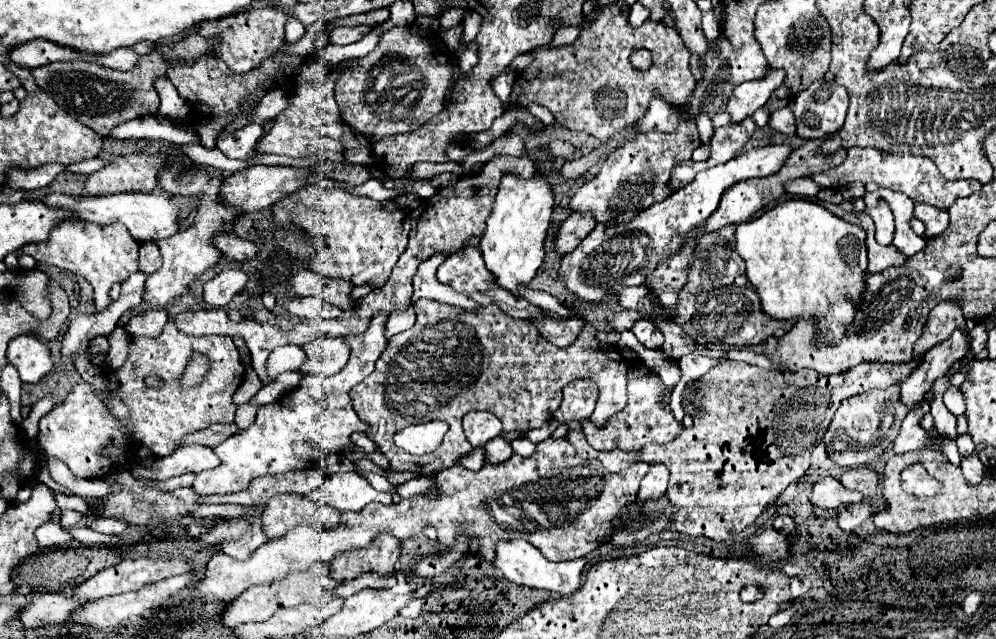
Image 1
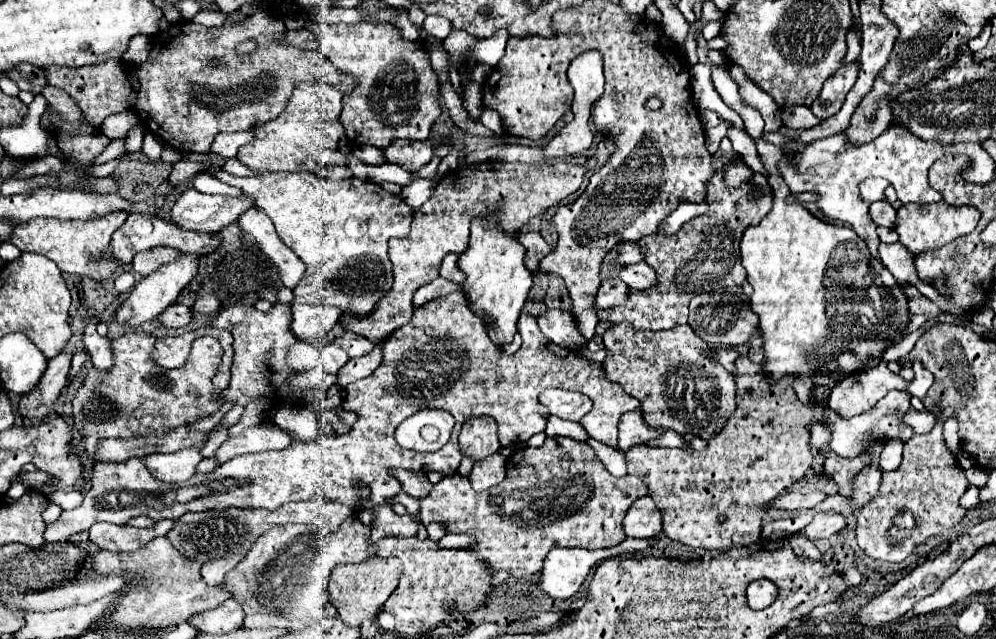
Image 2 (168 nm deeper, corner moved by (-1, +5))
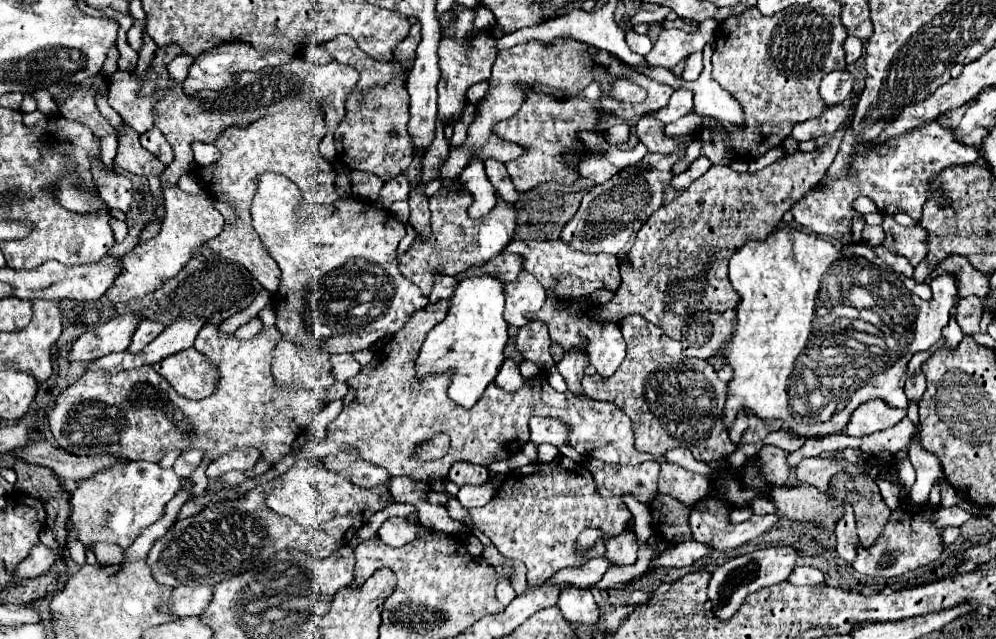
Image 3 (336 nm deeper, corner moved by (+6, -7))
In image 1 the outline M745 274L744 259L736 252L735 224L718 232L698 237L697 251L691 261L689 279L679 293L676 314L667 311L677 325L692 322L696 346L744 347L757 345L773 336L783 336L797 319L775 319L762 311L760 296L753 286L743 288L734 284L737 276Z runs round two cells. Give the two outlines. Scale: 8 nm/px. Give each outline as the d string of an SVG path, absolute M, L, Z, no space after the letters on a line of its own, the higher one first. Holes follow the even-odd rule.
M735 224L726 225L718 232L699 236L697 251L691 261L688 283L679 293L679 306L676 314L673 316L671 312L667 311L667 317L672 318L677 325L684 325L685 322L692 319L696 308L696 300L700 294L733 284L737 276L744 274L744 259L740 257L735 248Z
M729 284L704 292L696 300L695 312L692 315L694 326L694 341L696 346L722 346L722 347L744 347L757 345L773 336L783 336L792 326L795 326L797 319L775 319L767 316L762 311L760 296L753 286L743 288L736 284Z

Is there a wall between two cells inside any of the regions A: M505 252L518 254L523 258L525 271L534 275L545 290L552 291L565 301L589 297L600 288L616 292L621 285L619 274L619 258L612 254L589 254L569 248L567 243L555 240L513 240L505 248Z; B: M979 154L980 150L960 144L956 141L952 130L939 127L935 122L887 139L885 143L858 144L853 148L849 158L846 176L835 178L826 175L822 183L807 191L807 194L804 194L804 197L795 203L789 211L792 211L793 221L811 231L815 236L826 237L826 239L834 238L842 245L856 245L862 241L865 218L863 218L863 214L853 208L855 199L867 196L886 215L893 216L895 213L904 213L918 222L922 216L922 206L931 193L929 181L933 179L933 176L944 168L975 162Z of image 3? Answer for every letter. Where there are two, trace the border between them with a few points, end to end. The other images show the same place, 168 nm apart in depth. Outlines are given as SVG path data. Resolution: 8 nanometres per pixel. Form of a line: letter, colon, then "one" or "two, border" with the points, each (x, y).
A: one
B: one

